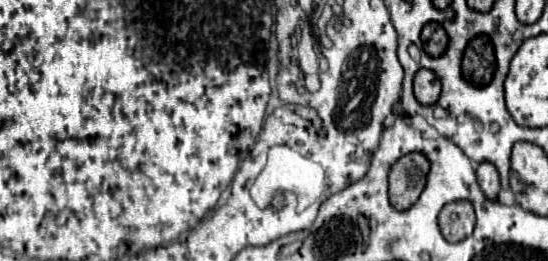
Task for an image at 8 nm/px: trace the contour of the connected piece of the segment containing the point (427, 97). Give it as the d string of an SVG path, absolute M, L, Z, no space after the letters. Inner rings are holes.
M420 68L414 78L414 96L424 106L434 106L440 98L440 78L428 70Z

